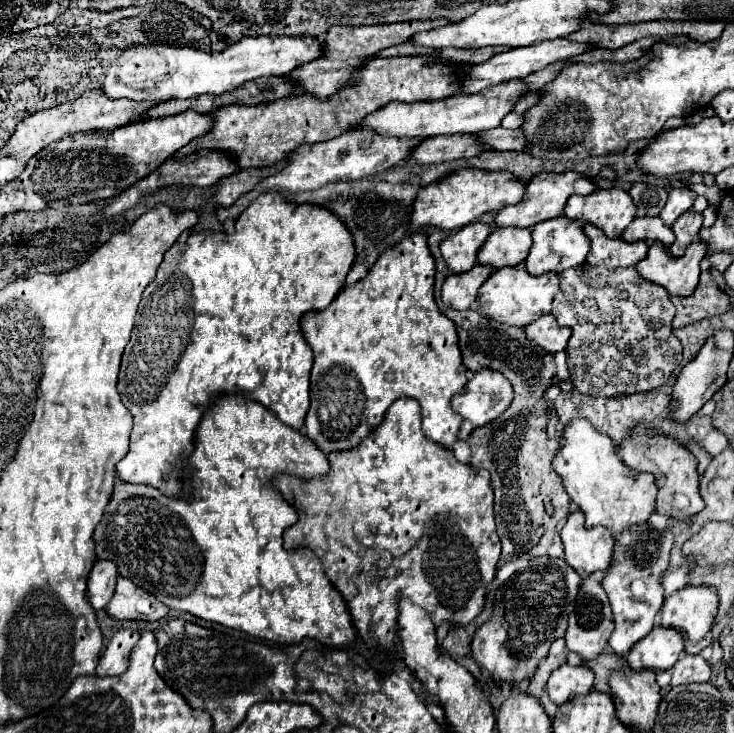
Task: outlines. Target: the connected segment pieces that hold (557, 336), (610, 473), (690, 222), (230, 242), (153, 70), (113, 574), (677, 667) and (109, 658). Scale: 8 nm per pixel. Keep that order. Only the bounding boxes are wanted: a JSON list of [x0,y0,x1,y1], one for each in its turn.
[[526,314,572,354],[554,418,656,536],[670,210,702,256],[116,192,354,496],[102,36,322,102],[88,560,118,610],[670,654,714,686],[96,630,138,676]]

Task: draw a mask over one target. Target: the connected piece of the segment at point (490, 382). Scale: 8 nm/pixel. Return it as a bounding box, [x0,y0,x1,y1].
[452,368,512,426]

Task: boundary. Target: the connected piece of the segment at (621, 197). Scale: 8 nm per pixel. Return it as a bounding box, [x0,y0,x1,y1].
[564,188,636,238]

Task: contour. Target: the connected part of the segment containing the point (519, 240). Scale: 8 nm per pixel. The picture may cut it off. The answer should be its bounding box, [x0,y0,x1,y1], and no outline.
[478,228,532,270]

